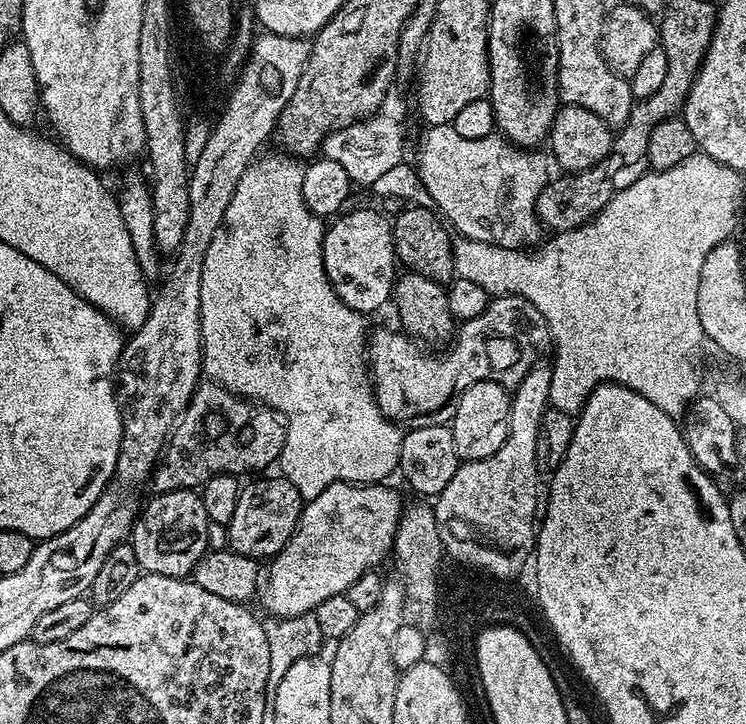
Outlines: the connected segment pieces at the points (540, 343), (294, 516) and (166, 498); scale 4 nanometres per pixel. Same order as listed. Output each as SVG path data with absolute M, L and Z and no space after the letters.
M521 296L489 299L486 310L482 310L478 318L470 318L459 325L448 357L440 356L435 360L427 356L423 352L425 349L411 336L395 331L380 328L376 332L375 329L366 344L372 391L376 393L376 401L384 416L393 422L416 422L430 417L431 423L445 423L446 416L436 411L448 399L453 399L452 384L456 390L463 390L479 380L494 380L508 390L515 389L530 369L541 363L540 355L553 347L546 318L538 314L538 306L526 302Z
M275 474L269 480L256 478L253 484L245 483L238 494L238 506L234 509L234 518L230 518L227 524L228 529L228 548L233 552L250 556L253 558L273 558L286 546L295 534L299 524L300 516L303 513L306 501L300 496L300 491L292 485L289 480L284 479L283 475Z
M183 488L177 492L161 492L143 505L130 533L130 547L137 565L145 573L163 576L191 577L198 562L209 551L209 518L203 499L195 491Z

